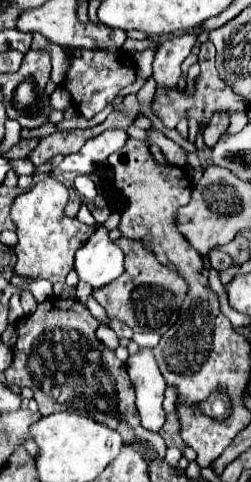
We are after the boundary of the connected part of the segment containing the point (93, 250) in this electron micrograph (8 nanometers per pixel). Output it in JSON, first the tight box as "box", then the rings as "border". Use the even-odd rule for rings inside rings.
{"box":[74,226,124,290],"border":[[[98,226],[76,252],[74,268],[80,280],[86,280],[94,290],[110,284],[124,272],[124,252],[110,240],[106,226]]]}

